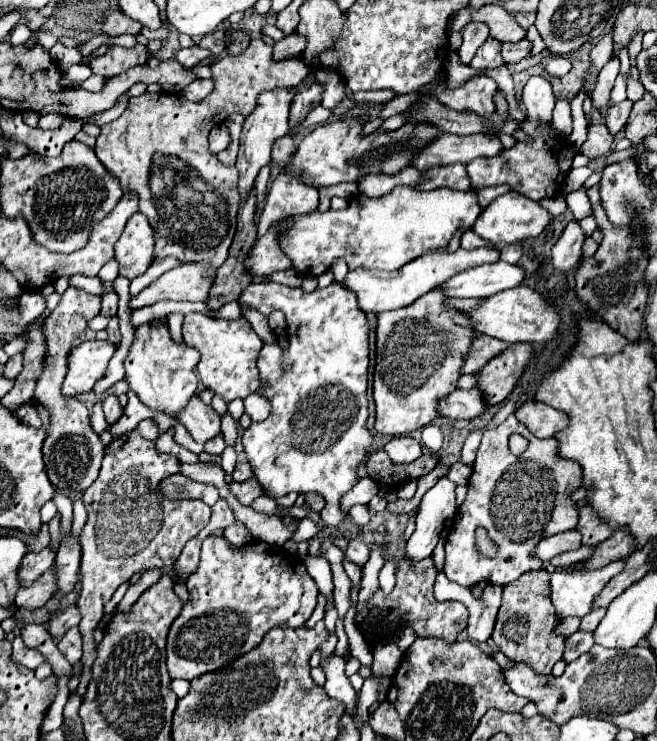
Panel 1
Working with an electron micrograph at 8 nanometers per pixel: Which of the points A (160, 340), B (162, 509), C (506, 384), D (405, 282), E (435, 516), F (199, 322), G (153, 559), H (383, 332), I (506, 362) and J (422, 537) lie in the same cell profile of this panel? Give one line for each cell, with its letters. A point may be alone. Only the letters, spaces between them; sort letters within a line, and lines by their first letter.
A
B G
C I
D
E J
F
H

